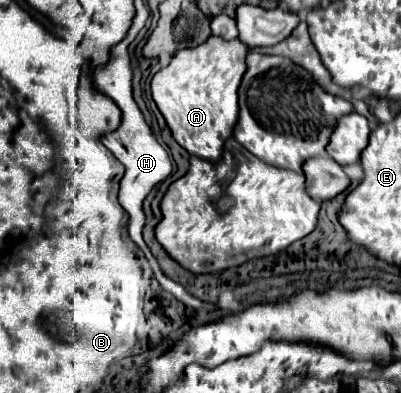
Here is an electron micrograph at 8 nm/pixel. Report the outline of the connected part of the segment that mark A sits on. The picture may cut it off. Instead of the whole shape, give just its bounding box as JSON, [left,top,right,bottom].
[152,36,248,162]

